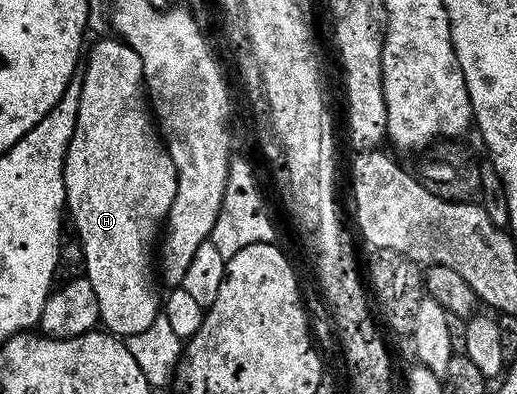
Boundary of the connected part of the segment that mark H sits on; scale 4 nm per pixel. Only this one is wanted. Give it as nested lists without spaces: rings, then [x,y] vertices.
[[[99,39],[91,49],[91,58],[86,58],[85,68],[82,70],[83,90],[81,91],[81,103],[79,104],[79,114],[77,115],[77,127],[71,140],[71,146],[67,149],[67,162],[65,163],[65,187],[67,188],[66,212],[75,220],[75,229],[79,232],[79,241],[83,244],[83,257],[87,260],[86,280],[90,281],[93,291],[97,291],[97,303],[99,304],[99,320],[102,328],[106,332],[120,338],[128,339],[141,335],[142,332],[149,331],[153,323],[161,316],[161,297],[155,290],[157,285],[157,246],[161,241],[161,234],[167,224],[167,216],[171,214],[173,203],[177,199],[177,187],[179,186],[179,176],[177,167],[173,163],[171,153],[160,134],[158,124],[153,116],[152,106],[149,104],[149,94],[147,86],[143,80],[143,64],[141,55],[123,44],[122,40]]]

